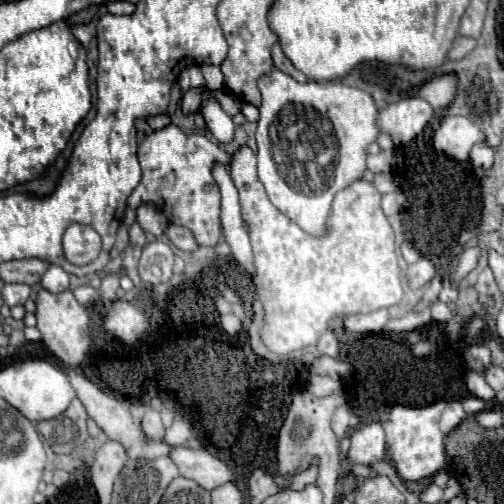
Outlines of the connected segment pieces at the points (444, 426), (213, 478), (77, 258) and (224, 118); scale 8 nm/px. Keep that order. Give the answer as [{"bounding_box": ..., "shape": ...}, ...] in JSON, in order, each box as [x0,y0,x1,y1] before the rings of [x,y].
[{"bounding_box":[440,401,466,435],"shape":[[[458,401],[448,403],[446,409],[444,409],[444,413],[442,413],[442,419],[440,419],[440,431],[444,431],[448,435],[454,427],[460,425],[460,421],[464,417],[466,417],[466,413],[464,413],[464,409],[462,409],[462,405]]]},{"bounding_box":[168,447,234,491],"shape":[[[176,447],[168,453],[168,457],[176,463],[182,477],[196,481],[200,487],[208,491],[234,479],[232,469],[218,457],[210,455],[206,449]]]},{"bounding_box":[64,223,100,265],"shape":[[[74,223],[64,233],[64,255],[74,265],[86,265],[100,253],[100,235],[88,225]]]},{"bounding_box":[202,89,234,143],"shape":[[[204,89],[204,97],[202,97],[202,113],[206,119],[206,127],[210,129],[210,133],[214,135],[214,139],[218,143],[230,143],[234,139],[234,121],[228,113],[222,111],[222,107],[210,97],[210,93]]]}]

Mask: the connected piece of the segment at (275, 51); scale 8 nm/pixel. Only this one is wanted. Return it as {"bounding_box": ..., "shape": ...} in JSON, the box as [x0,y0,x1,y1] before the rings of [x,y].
{"bounding_box":[272,43,308,83],"shape":[[[274,43],[274,47],[272,47],[272,61],[274,61],[274,67],[276,67],[276,69],[284,71],[286,75],[292,75],[296,81],[300,81],[300,83],[308,81],[308,77],[306,77],[302,71],[298,71],[298,69],[290,63],[290,59],[282,53],[280,43]]]}

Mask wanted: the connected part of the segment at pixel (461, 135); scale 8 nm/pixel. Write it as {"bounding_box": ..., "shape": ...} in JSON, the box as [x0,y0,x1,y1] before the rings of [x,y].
{"bounding_box":[434,115,486,161],"shape":[[[446,115],[434,133],[434,147],[446,155],[464,161],[474,145],[486,143],[484,131],[468,117],[450,117]]]}

